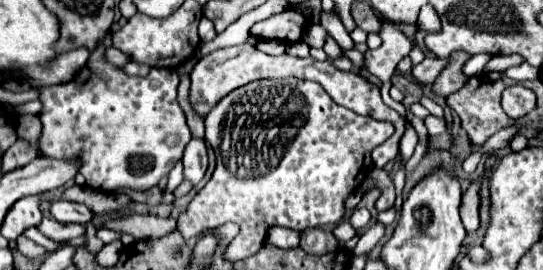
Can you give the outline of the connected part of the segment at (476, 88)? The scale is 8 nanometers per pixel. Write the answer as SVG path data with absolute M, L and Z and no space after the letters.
M482 72L478 76L468 78L468 82L458 92L448 96L448 100L446 100L448 106L460 116L462 128L466 130L466 134L474 146L482 146L500 128L506 128L512 124L512 120L508 116L498 116L498 112L504 112L502 104L500 104L500 96L502 96L504 88L510 86L512 82L516 82L516 80L510 80L502 72Z

